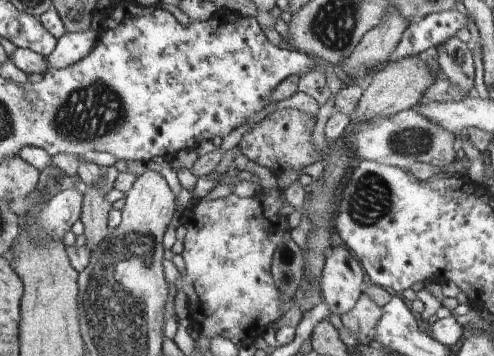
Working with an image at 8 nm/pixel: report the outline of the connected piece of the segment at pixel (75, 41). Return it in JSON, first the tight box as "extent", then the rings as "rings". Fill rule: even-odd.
{"extent":[47,31,98,69],"rings":[[[84,31],[77,33],[64,33],[58,38],[58,46],[47,56],[52,68],[65,69],[83,59],[95,46],[98,33]]]}

